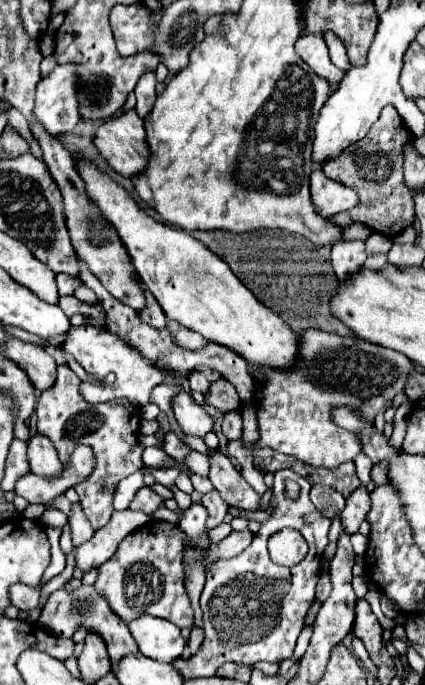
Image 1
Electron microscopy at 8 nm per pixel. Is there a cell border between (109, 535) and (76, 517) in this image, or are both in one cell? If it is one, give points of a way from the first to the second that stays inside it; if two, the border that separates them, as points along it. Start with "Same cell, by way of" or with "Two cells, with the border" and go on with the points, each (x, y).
Two cells, with the border (77, 548), (81, 546), (81, 543), (85, 543), (85, 541), (91, 540), (92, 536), (95, 534), (95, 530)

